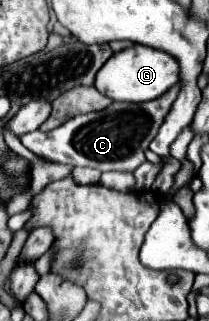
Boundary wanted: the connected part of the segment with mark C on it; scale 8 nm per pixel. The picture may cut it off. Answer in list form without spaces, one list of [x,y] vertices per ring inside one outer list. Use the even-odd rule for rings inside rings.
[[[180,84],[172,86],[166,94],[150,102],[142,102],[142,104],[112,102],[108,108],[100,112],[90,112],[90,114],[80,114],[70,118],[50,134],[40,130],[22,134],[20,142],[34,154],[44,156],[52,162],[98,168],[100,172],[106,172],[106,170],[134,172],[142,162],[146,162],[144,152],[148,150],[148,144],[158,134],[158,128],[168,116],[178,92],[180,92]],[[112,116],[114,116],[114,124],[112,124]]]

